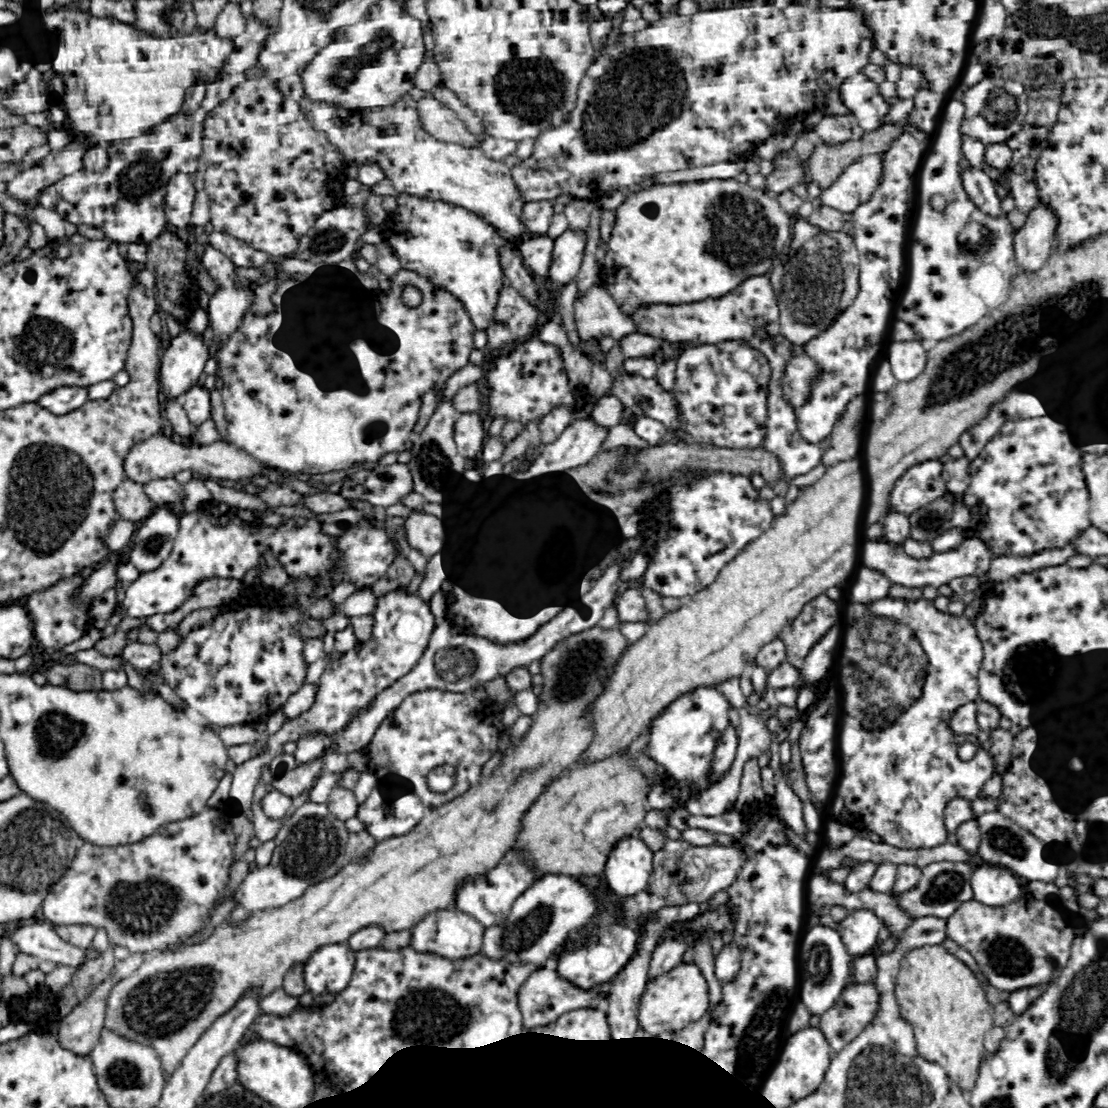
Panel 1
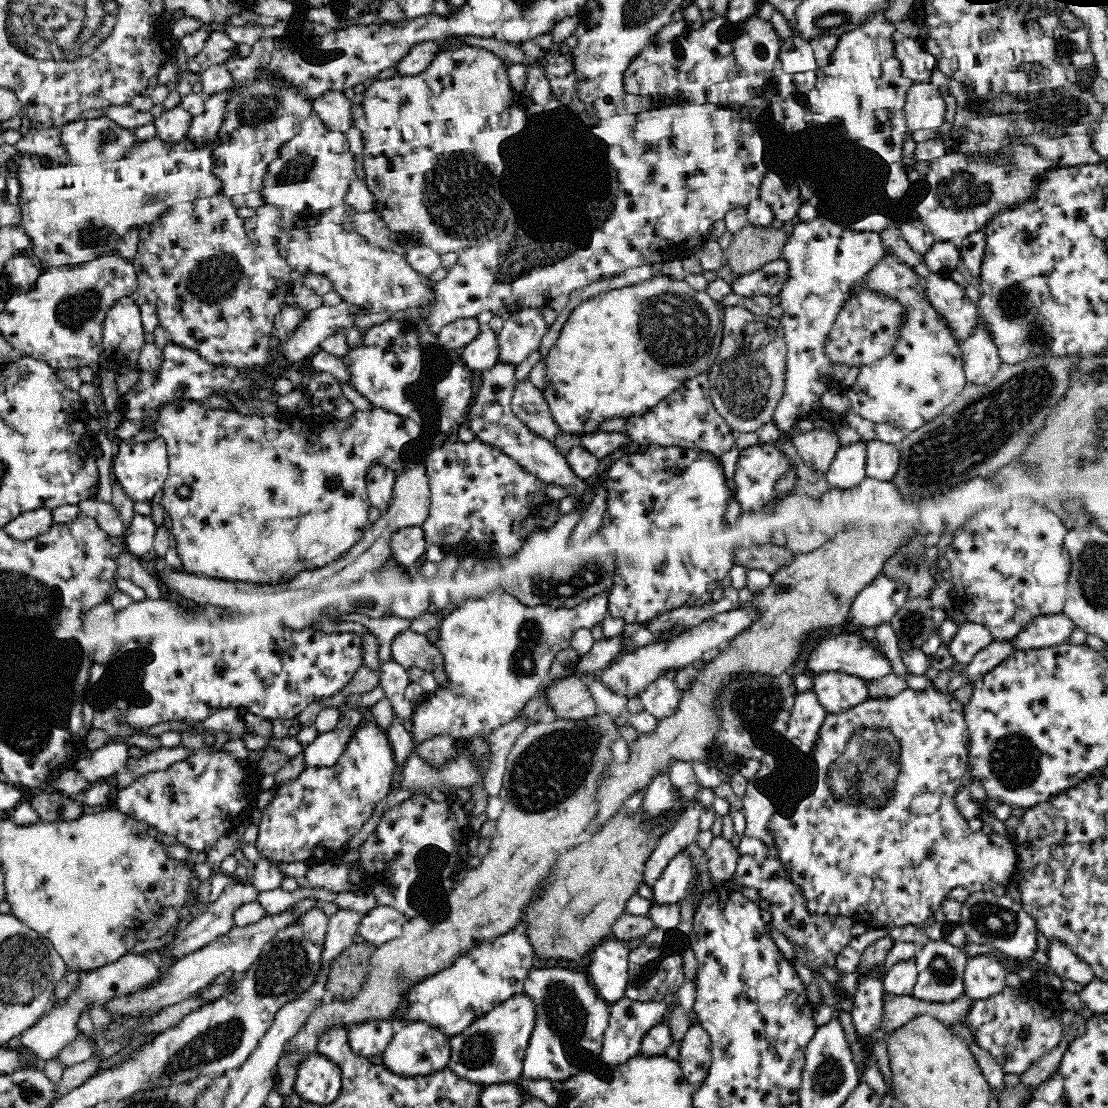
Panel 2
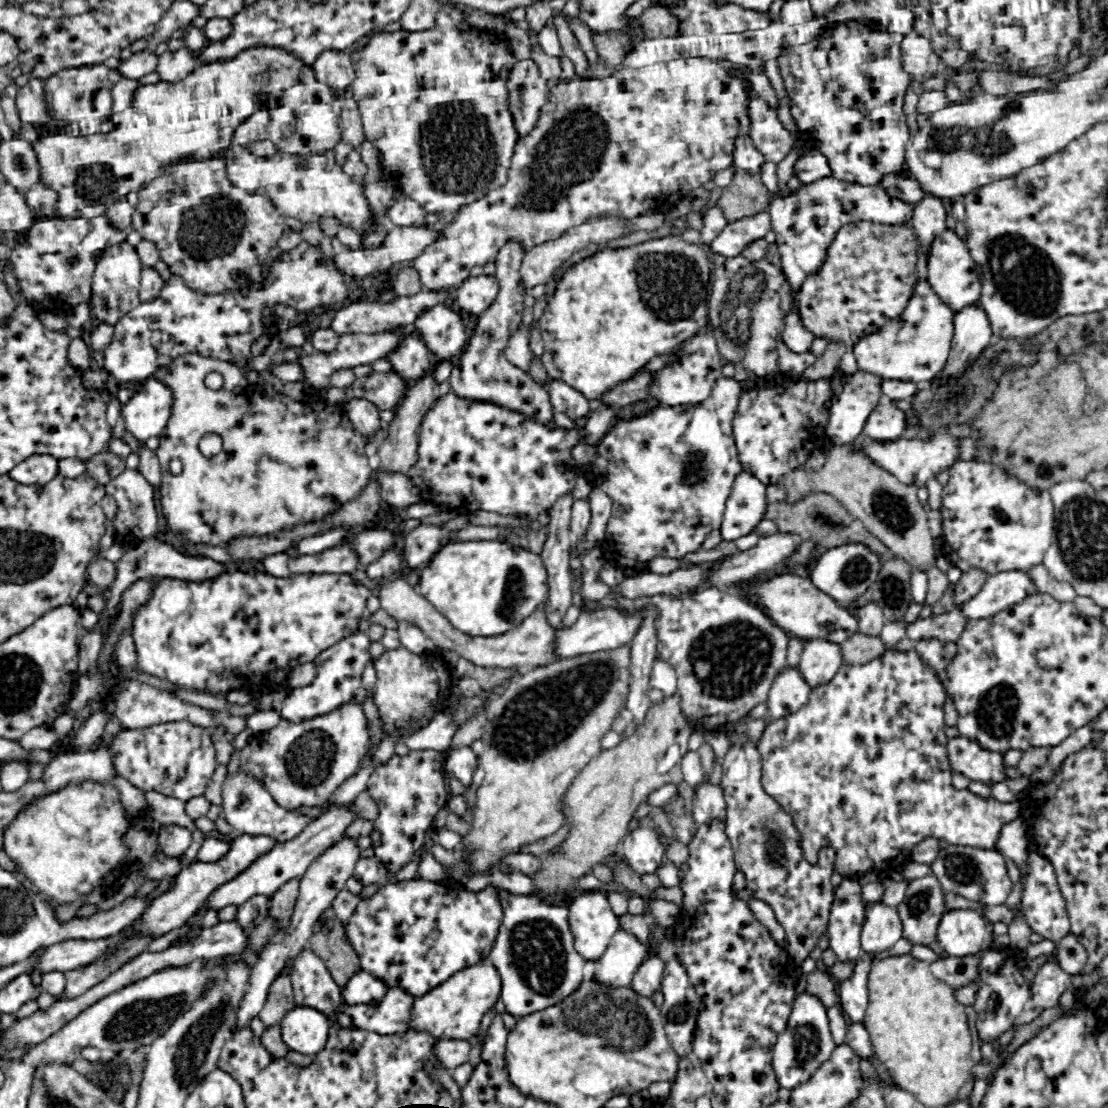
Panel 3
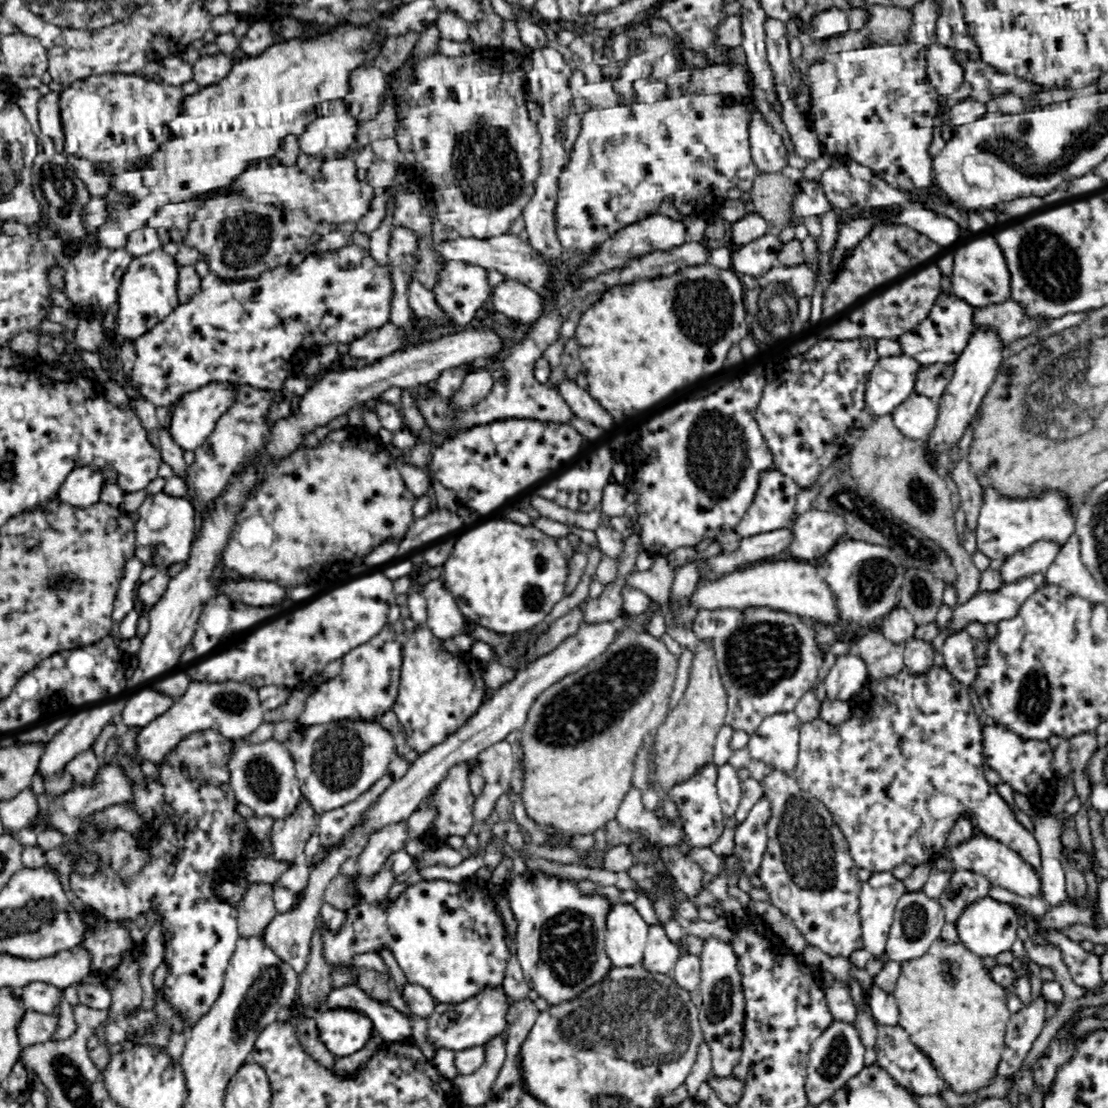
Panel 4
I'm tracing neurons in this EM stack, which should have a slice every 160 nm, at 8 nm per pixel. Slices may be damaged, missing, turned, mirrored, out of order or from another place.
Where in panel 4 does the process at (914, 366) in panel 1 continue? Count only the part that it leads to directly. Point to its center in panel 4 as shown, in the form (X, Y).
(915, 419)

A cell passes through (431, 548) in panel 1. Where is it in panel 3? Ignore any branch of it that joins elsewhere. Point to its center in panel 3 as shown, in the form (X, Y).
(531, 645)

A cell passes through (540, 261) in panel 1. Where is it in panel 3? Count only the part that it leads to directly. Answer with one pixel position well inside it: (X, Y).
(476, 294)

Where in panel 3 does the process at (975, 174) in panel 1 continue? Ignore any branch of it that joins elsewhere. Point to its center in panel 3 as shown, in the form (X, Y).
(952, 273)

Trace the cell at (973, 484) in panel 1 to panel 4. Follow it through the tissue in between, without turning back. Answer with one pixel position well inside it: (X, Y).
(1004, 526)

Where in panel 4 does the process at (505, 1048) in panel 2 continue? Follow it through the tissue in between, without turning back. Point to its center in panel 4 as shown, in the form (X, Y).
(470, 1025)

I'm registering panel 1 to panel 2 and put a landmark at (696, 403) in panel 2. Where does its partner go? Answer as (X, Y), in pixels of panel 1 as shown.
(761, 307)

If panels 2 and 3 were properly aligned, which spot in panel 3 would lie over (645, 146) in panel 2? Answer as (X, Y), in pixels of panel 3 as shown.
(641, 98)

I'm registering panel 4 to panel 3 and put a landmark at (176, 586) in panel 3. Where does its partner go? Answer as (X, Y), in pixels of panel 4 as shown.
(213, 608)

